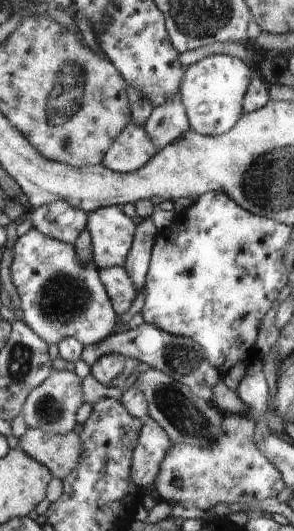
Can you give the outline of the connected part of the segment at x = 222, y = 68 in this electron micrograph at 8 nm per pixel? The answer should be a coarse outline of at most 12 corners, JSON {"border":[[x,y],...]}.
{"border":[[225,54],[189,65],[192,131],[219,136],[244,112],[251,68]]}

